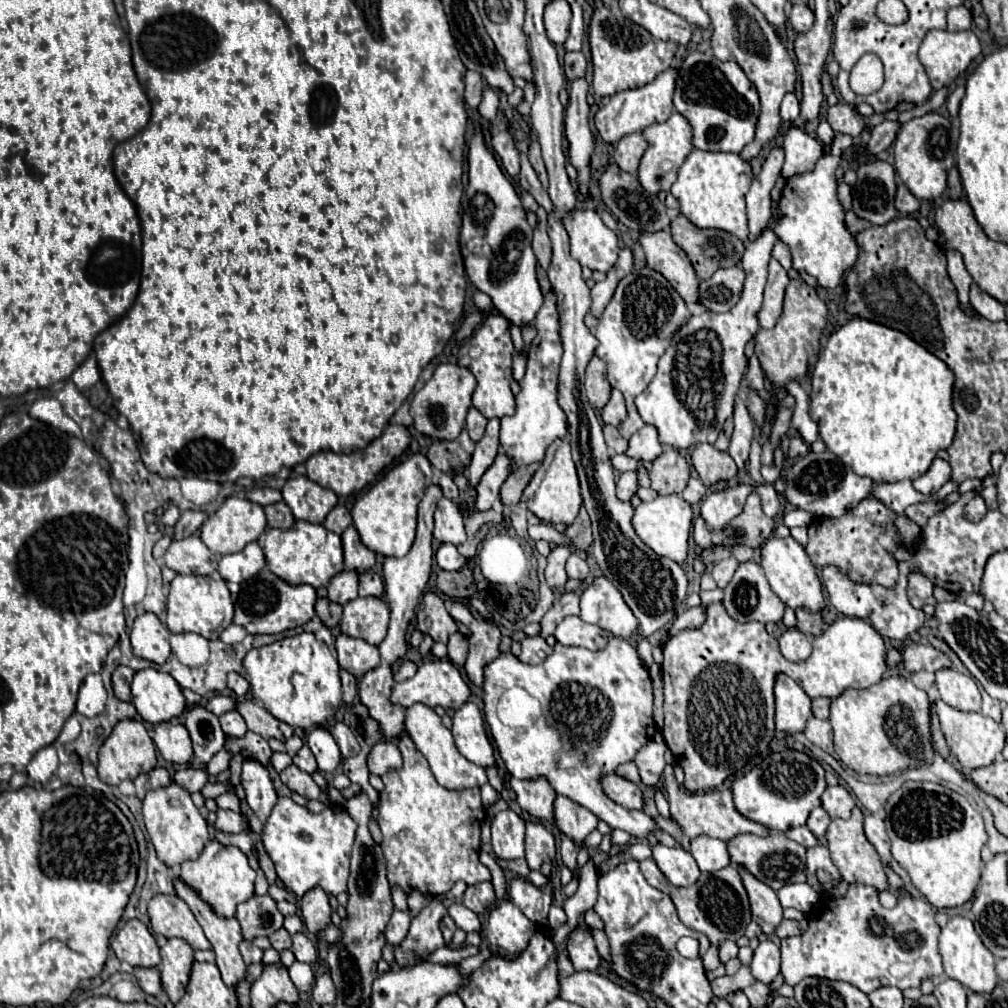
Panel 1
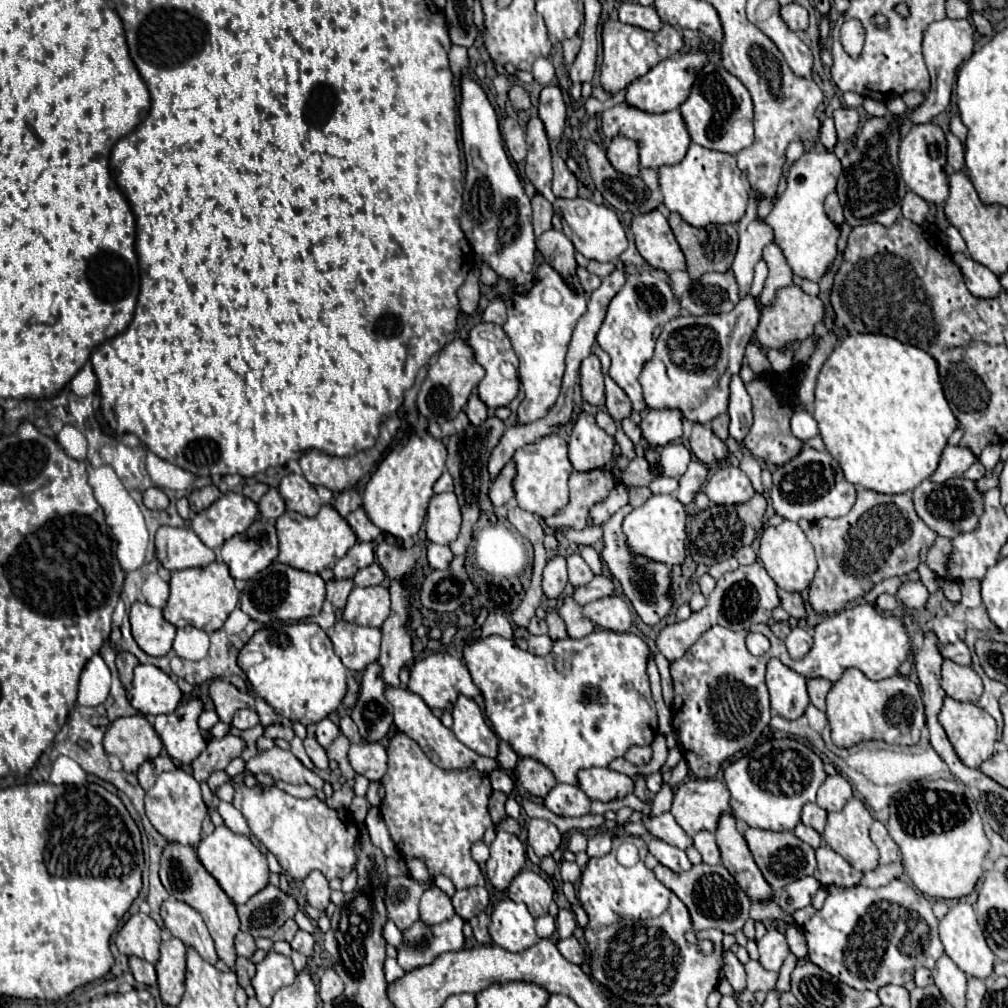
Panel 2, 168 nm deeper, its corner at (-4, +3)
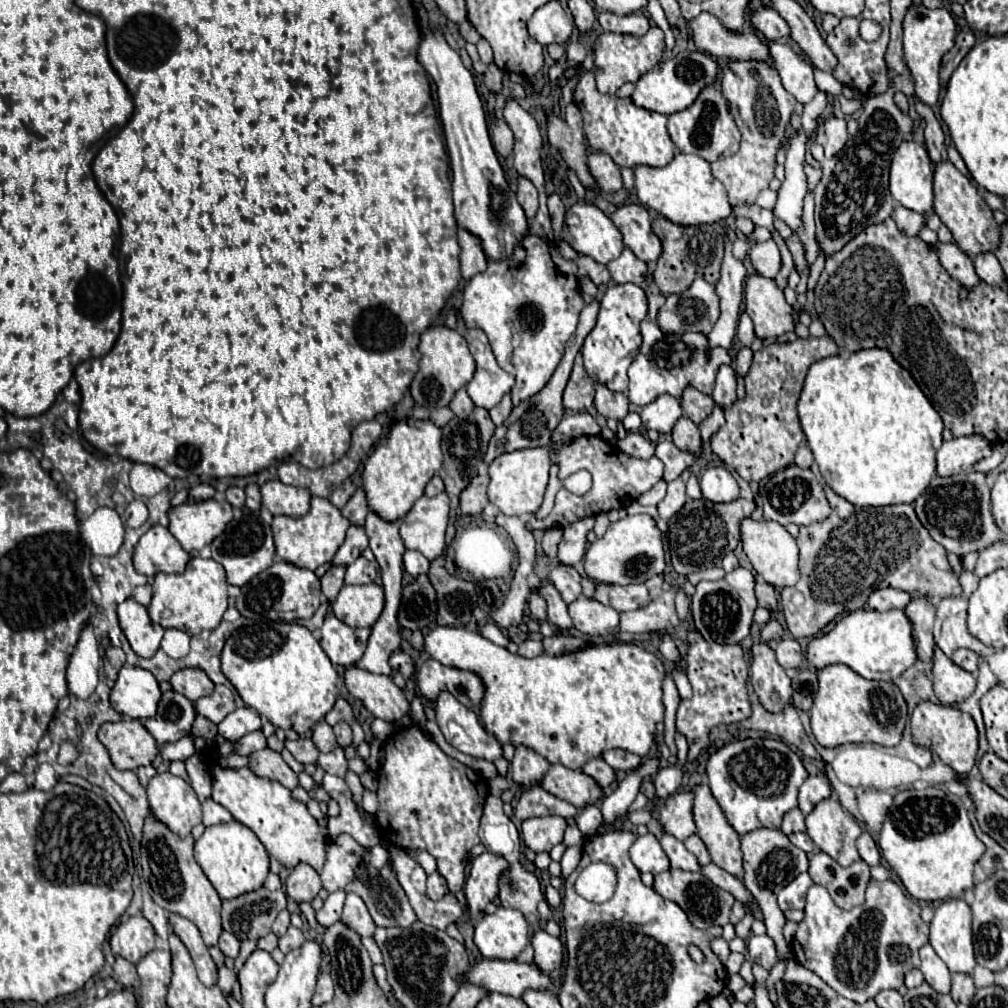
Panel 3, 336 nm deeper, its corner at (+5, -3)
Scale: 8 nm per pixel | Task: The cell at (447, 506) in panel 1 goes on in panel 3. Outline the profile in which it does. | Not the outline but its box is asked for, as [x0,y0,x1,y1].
[400,492,450,562]

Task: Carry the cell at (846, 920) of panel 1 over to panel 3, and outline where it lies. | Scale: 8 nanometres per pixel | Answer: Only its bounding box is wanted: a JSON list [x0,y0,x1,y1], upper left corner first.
[792,880,928,1004]

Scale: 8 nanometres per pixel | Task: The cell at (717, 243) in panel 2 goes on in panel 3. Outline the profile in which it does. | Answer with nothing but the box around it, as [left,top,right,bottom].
[652,218,724,294]

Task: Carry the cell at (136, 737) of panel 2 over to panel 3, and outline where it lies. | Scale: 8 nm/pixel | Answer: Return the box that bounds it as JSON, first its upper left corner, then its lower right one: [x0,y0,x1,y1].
[98,718,158,770]

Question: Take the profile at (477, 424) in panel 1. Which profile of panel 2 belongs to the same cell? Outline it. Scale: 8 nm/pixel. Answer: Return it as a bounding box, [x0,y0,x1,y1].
[465,392,487,424]

